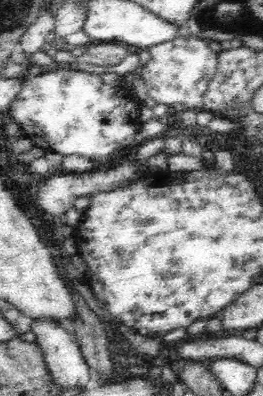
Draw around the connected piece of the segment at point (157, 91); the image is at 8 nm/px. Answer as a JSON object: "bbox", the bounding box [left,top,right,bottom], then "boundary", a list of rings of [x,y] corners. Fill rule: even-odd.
{"bbox":[138,35,220,111],"boundary":[[[186,35],[182,39],[152,47],[150,55],[152,59],[138,73],[146,85],[146,95],[152,97],[158,105],[164,103],[172,107],[176,103],[184,103],[186,109],[202,111],[204,109],[202,99],[210,81],[218,71],[218,55],[220,55],[210,49],[210,41]]]}

